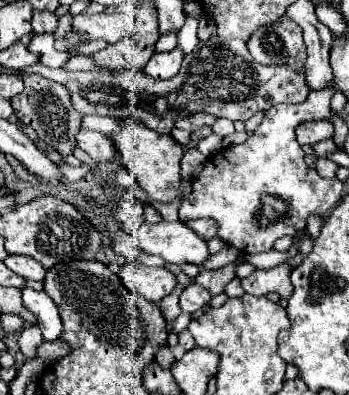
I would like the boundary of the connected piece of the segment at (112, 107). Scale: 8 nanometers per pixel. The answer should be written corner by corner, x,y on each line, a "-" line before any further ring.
220,38
200,42
194,52
184,56
180,72
168,80
154,80
142,72
126,72
124,76
114,76
94,72
70,72
64,68
48,68
44,64
32,64
24,72
40,72
48,80
62,82
70,90
72,104
80,114
130,116
160,134
170,134
178,120
194,112
208,112
218,118
228,118
232,122
246,122
256,112
268,110
274,104
298,104
310,92
304,76
292,72
292,68
288,68
286,64
256,64
242,40

